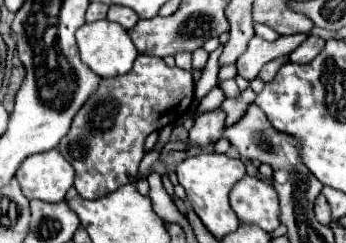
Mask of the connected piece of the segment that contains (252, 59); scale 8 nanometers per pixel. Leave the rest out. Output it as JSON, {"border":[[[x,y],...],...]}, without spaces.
{"border":[[[300,33],[300,35],[280,37],[278,41],[268,43],[264,39],[260,39],[258,35],[254,35],[248,43],[246,53],[242,53],[242,57],[236,61],[238,75],[252,81],[268,61],[282,57],[282,55],[290,55],[304,39],[306,39],[306,33]]]}

